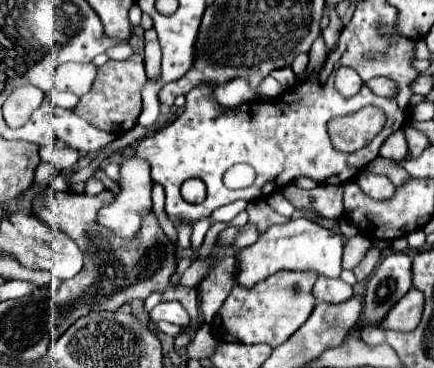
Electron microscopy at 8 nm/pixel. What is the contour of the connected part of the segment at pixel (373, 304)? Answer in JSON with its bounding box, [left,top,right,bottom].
[366,252,412,326]

